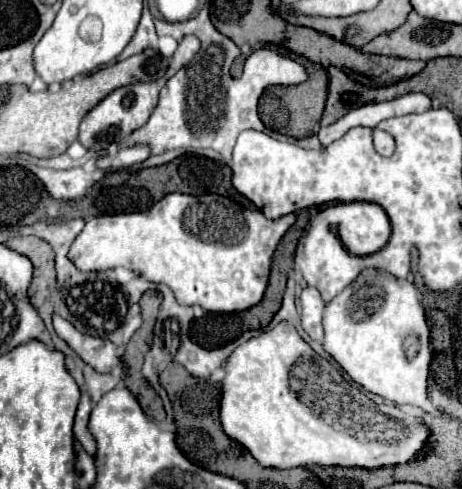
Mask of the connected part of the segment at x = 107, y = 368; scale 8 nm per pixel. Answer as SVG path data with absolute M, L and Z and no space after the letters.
M53 315L53 327L61 339L65 339L71 349L95 371L99 373L111 373L115 365L121 365L121 357L117 355L117 347L111 341L89 337L73 329L63 317Z

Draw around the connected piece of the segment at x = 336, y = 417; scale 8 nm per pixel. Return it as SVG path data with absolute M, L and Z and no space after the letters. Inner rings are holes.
M283 321L279 323L277 327L269 329L269 331L261 331L261 335L249 339L247 343L243 343L241 347L235 349L235 353L229 357L227 365L227 375L223 379L223 399L221 399L221 423L223 423L223 429L225 433L235 439L237 443L241 443L245 449L249 449L249 453L263 465L263 467L277 467L277 469L293 469L293 467L311 467L311 465L331 465L331 467L361 467L361 469L379 469L379 467L395 467L395 465L403 465L407 461L417 461L417 459L423 459L427 455L427 449L429 449L429 435L431 435L431 429L427 425L423 425L421 421L417 421L415 417L407 417L405 413L399 413L399 411L389 411L389 403L375 403L373 399L369 399L361 389L357 389L355 385L347 383L341 373L323 357L319 357L303 339L301 335L297 333L297 329ZM303 361L309 361L313 363L313 367L305 369L305 383L299 383L297 375L291 373L291 367L295 371L295 365L303 363Z

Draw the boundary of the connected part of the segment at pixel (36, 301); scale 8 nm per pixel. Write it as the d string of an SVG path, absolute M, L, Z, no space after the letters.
M15 237L7 243L7 247L27 255L33 261L35 273L33 273L33 285L29 289L29 297L35 307L41 307L57 285L55 253L51 245L39 237Z

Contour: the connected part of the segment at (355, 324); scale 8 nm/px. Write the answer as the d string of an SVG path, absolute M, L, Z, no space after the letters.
M363 271L325 307L323 349L347 375L397 405L425 405L431 363L429 325L421 291L407 279Z

